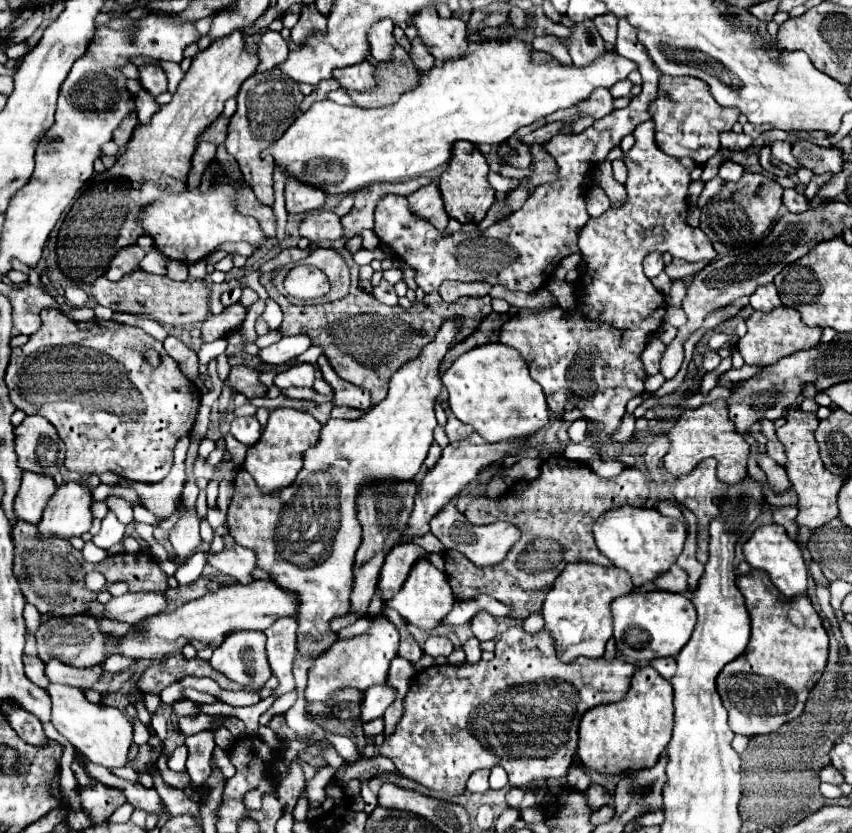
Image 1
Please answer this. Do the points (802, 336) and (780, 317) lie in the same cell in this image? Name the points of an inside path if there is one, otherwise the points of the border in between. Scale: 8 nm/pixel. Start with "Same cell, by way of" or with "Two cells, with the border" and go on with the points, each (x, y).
Same cell, by way of (792, 327)

